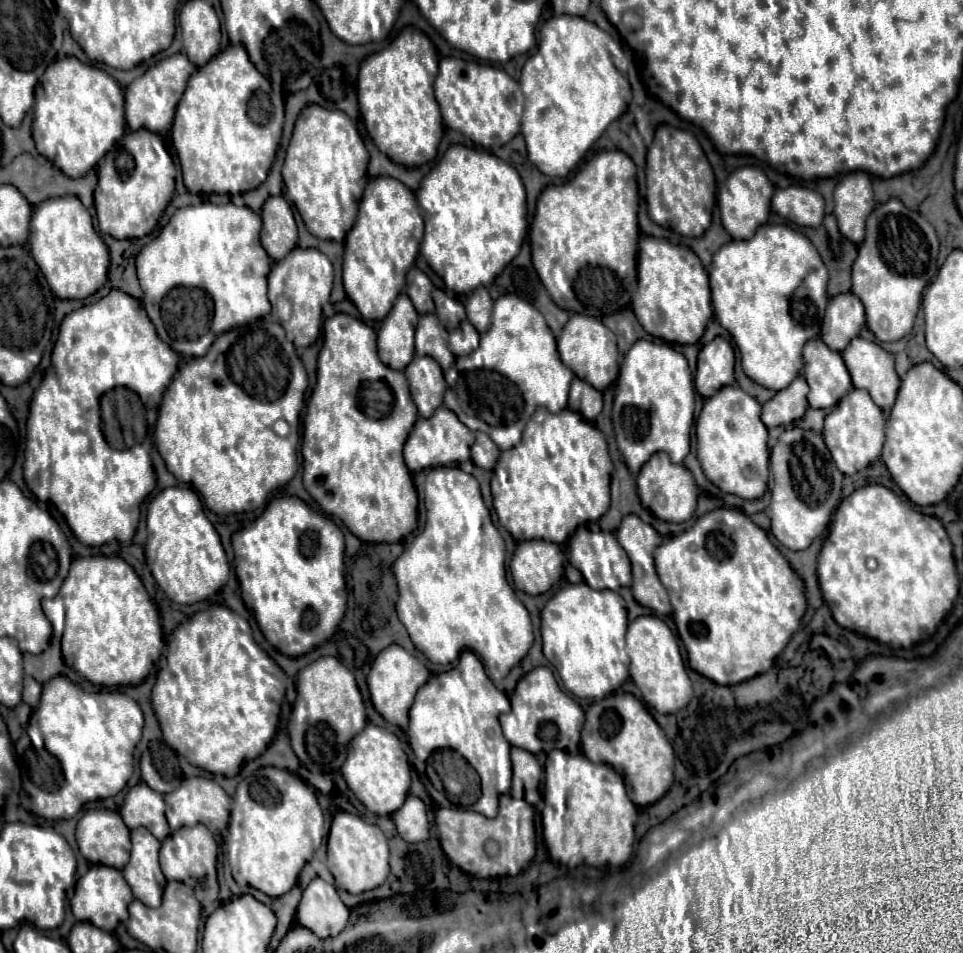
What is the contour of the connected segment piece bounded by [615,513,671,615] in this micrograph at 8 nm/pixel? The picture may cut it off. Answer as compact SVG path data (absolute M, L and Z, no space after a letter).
M629 513L629 515L623 517L619 529L615 531L615 537L631 559L631 565L633 565L631 591L633 591L633 597L637 599L637 603L641 603L643 607L653 609L659 615L669 615L671 613L669 595L667 595L667 589L661 585L661 581L657 577L657 571L655 571L655 563L653 563L653 549L661 544L661 535L649 523L643 523L637 515Z

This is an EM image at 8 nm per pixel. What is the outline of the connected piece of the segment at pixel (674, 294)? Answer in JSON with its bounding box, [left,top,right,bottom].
[631,237,713,343]

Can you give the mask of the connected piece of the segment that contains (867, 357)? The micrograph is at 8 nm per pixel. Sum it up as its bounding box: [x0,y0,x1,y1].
[841,337,899,411]

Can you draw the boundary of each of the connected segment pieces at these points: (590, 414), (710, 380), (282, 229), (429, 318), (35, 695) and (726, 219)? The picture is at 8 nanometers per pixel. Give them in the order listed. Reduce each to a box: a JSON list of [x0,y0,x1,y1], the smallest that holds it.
[[569,377,603,421],[695,337,735,397],[261,197,297,261],[415,313,455,369],[23,677,41,707],[717,167,775,239]]

